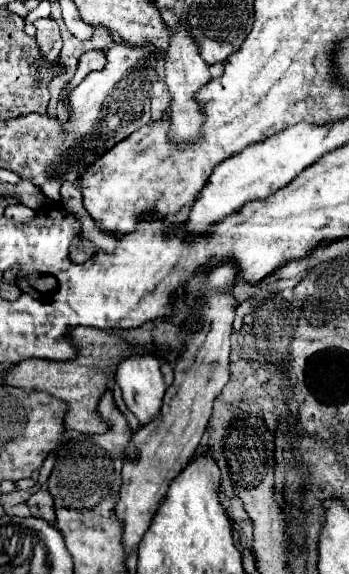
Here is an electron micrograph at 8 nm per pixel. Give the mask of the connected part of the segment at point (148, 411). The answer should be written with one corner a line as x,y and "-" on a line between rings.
132,354
116,366
116,382
122,388
124,402
136,418
146,424
160,412
166,384
160,372
160,360
152,354

